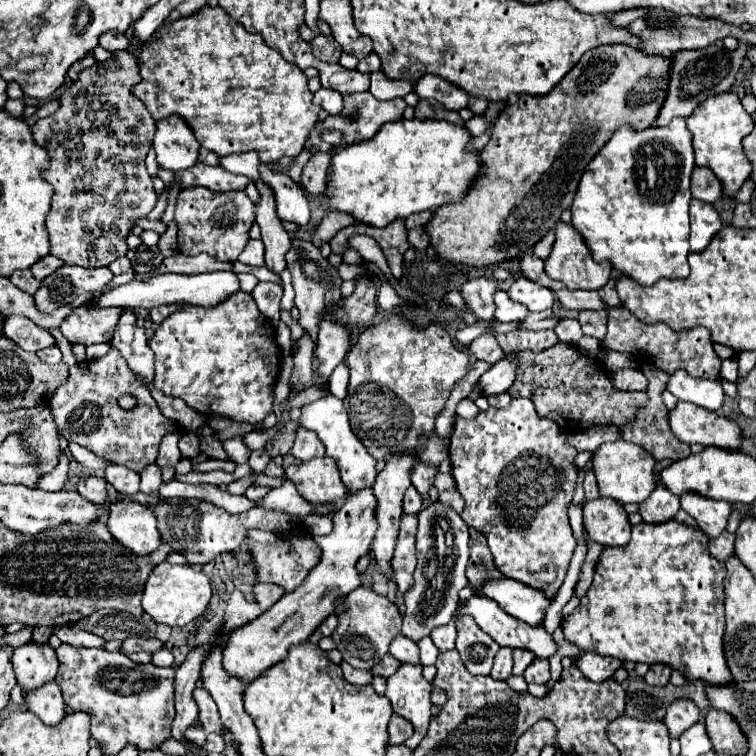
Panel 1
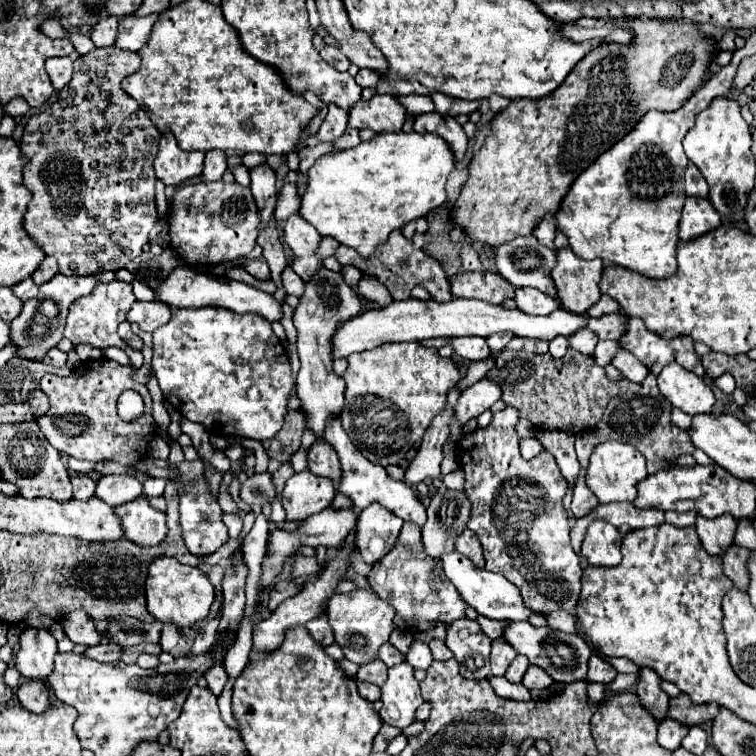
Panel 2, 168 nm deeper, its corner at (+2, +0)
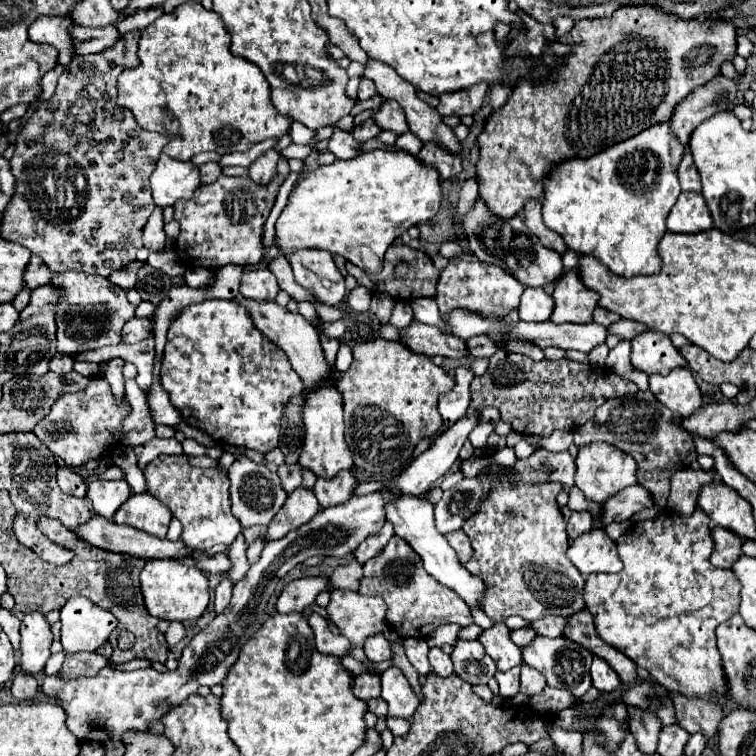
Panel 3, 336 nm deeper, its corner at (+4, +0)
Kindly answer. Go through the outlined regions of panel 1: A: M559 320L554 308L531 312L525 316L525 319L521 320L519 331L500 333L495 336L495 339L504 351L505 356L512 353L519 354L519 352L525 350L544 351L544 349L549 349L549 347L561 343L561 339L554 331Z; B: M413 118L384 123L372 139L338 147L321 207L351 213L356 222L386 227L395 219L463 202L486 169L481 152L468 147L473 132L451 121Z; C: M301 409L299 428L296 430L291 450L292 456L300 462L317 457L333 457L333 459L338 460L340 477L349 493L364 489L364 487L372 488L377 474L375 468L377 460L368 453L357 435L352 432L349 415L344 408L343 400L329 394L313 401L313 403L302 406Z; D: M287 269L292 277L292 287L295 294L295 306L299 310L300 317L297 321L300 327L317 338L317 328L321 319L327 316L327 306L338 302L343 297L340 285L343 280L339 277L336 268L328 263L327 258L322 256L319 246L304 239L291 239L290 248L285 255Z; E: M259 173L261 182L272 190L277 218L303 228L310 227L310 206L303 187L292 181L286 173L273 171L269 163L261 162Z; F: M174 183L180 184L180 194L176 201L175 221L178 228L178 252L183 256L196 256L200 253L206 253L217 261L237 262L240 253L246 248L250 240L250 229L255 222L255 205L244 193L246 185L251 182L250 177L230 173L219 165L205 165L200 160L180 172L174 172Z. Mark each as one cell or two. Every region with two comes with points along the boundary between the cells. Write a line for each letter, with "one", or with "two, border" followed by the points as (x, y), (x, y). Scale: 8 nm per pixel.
A: two, border (521, 328), (537, 330), (553, 330)
B: one
C: two, border (299, 427), (308, 428), (317, 436), (323, 444), (325, 455)
D: one
E: one
F: two, border (182, 189), (200, 185), (214, 192), (235, 189), (243, 190)

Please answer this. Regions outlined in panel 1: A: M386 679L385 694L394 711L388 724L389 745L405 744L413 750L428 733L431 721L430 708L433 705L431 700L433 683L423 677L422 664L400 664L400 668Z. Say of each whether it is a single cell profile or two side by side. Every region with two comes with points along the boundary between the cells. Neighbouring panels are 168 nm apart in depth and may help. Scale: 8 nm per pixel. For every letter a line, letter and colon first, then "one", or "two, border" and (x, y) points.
A: two, border (394, 713), (396, 712), (403, 716), (412, 726), (412, 734), (405, 743)

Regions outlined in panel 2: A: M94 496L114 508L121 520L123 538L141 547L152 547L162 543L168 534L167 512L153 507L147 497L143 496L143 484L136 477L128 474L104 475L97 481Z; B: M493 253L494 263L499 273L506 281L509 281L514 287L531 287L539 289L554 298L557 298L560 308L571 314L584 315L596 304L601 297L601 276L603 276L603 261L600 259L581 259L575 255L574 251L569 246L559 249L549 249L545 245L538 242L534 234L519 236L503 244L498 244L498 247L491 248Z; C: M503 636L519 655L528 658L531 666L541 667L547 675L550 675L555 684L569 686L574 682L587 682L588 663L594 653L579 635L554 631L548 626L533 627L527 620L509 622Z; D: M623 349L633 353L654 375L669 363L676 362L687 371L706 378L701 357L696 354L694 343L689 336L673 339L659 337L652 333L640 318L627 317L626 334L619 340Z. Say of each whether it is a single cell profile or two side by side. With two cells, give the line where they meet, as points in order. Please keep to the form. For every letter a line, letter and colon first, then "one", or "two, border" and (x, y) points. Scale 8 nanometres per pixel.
A: two, border (142, 496), (133, 498), (114, 508)
B: two, border (557, 251), (556, 262), (550, 271), (557, 297)
C: one
D: one

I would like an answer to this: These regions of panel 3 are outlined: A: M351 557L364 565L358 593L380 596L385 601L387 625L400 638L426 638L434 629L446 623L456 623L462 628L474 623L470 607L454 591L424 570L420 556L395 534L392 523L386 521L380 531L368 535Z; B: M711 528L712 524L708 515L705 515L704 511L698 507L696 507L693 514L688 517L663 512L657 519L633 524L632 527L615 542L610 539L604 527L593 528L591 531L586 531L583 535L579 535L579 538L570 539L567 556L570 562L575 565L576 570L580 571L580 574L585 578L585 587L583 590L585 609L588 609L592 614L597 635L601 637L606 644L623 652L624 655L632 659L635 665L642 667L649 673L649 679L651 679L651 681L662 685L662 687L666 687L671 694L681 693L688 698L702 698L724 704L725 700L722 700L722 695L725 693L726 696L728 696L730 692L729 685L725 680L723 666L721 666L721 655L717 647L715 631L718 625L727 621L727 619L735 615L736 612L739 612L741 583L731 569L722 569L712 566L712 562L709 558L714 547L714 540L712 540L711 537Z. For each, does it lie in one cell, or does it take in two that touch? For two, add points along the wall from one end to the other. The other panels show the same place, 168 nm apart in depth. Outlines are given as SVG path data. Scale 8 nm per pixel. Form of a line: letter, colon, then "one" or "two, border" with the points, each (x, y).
A: two, border (394, 533), (383, 548), (363, 564)
B: two, border (615, 541), (616, 552), (622, 564), (620, 570), (609, 573), (592, 572), (585, 578)

